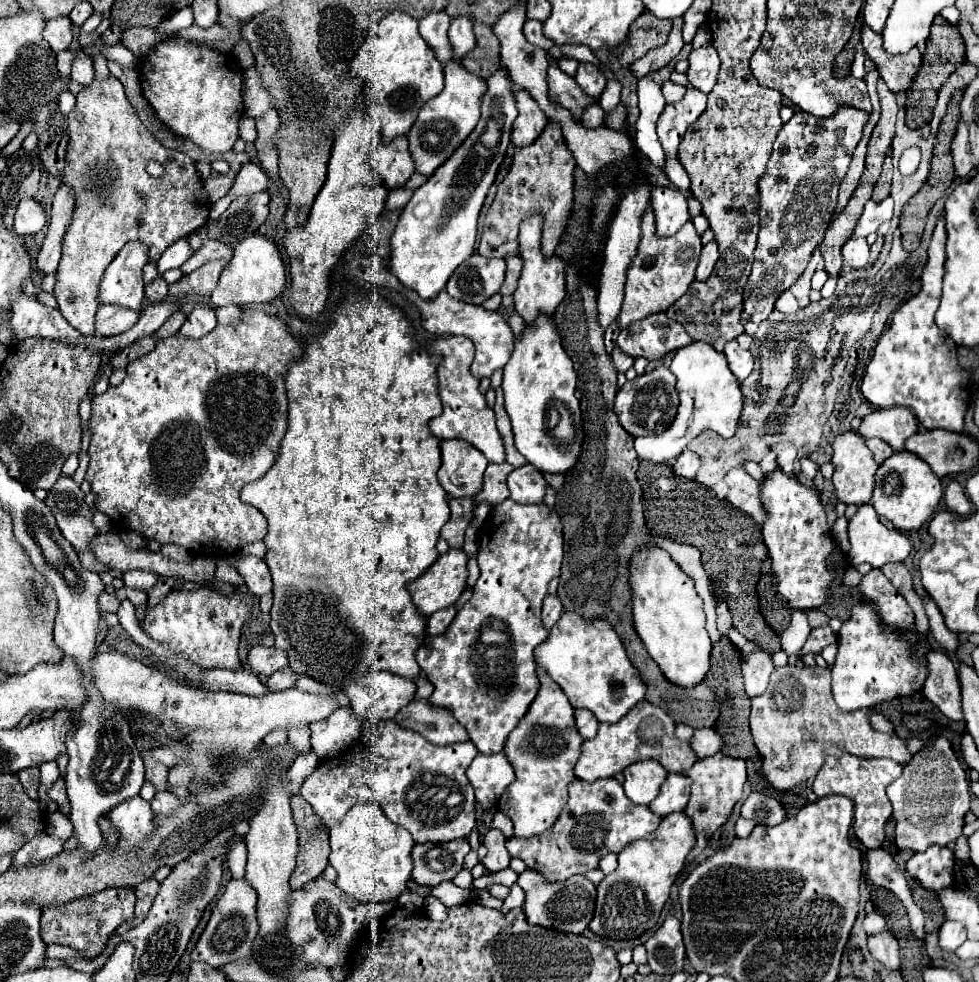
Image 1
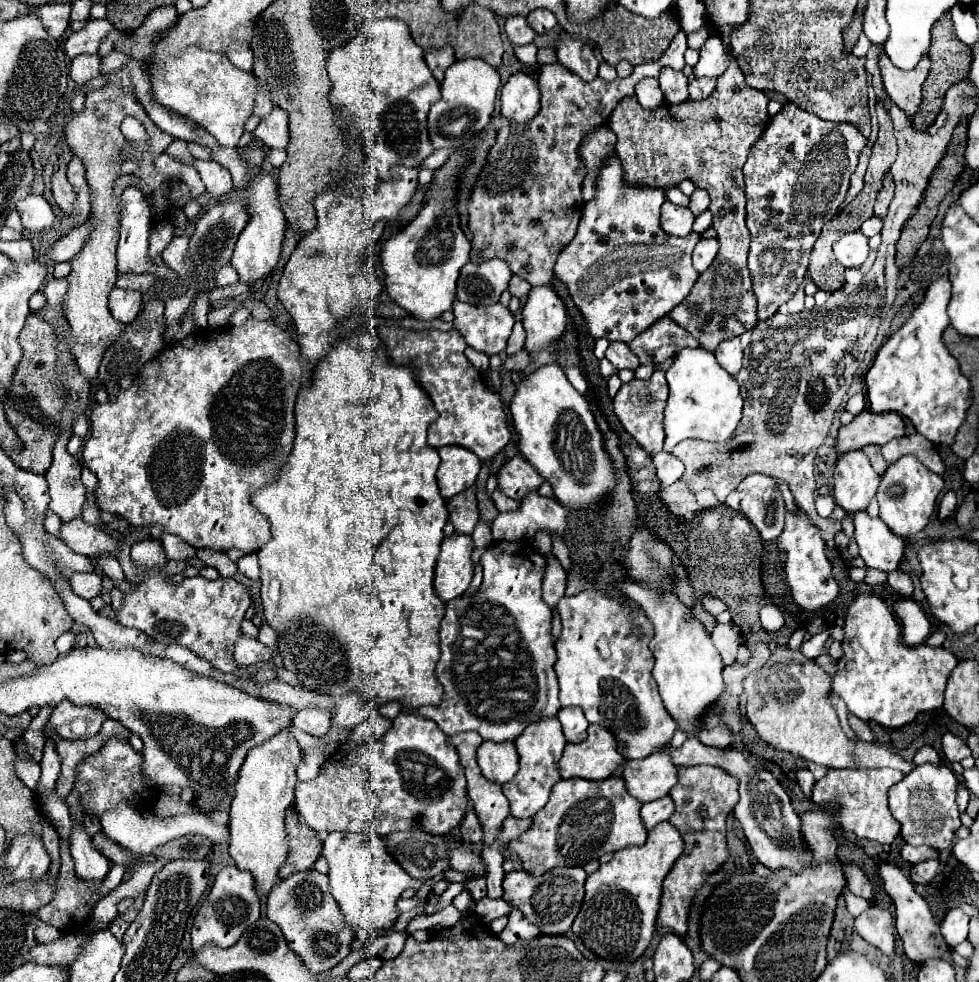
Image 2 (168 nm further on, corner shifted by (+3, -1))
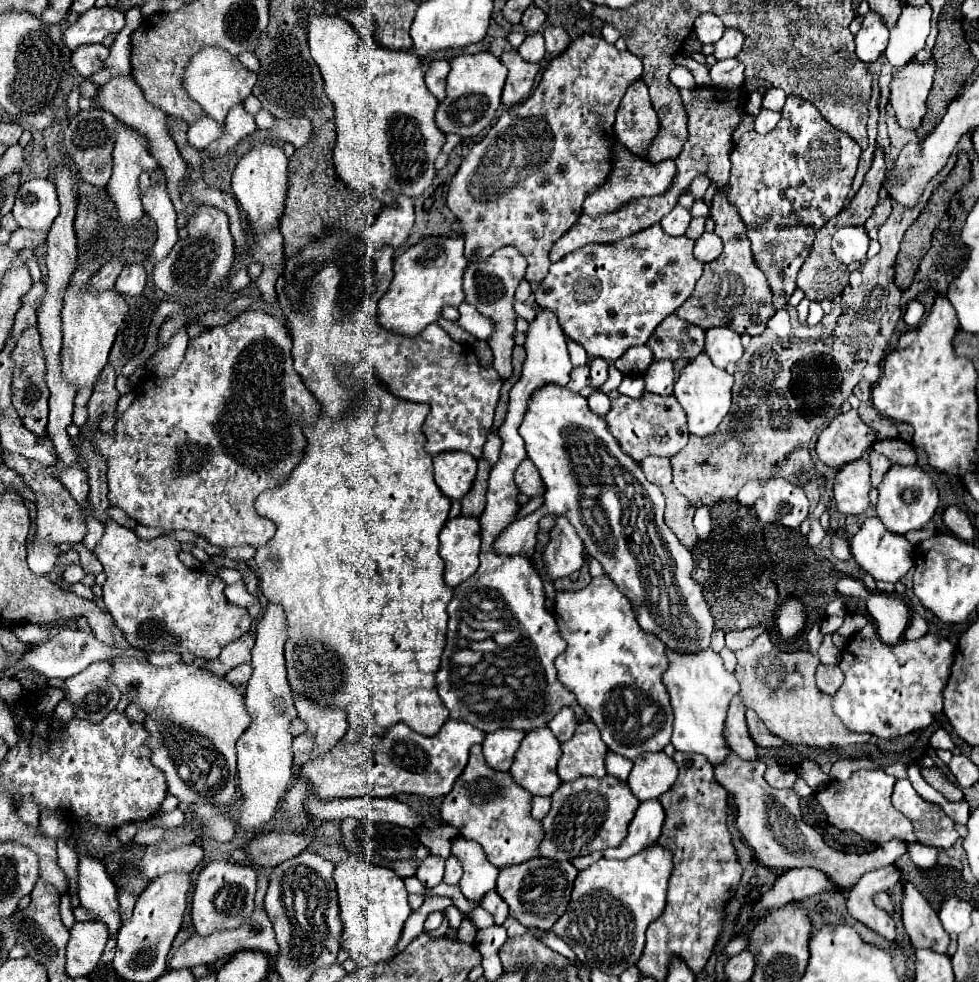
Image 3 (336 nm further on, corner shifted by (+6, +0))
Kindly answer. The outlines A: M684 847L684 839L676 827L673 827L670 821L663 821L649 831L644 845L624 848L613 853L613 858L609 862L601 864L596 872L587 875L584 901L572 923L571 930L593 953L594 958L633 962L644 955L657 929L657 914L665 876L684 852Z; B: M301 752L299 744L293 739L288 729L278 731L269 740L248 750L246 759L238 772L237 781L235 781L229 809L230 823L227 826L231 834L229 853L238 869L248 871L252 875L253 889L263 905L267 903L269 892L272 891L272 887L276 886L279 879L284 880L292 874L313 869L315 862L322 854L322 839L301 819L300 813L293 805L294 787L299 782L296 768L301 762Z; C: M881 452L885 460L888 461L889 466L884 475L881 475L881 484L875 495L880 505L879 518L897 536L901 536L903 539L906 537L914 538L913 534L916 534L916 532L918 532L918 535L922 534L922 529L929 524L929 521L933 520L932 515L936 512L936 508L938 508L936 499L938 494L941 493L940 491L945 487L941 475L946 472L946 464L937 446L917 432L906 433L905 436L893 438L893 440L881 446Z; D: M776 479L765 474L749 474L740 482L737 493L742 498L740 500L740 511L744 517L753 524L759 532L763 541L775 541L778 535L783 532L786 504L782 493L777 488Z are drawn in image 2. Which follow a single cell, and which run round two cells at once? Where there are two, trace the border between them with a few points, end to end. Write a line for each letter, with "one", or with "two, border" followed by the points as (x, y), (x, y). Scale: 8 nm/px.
A: one
B: two, border (292, 805), (284, 812), (288, 850), (287, 856), (279, 869), (279, 878)
C: two, border (889, 463), (903, 455), (910, 454), (930, 470), (940, 475)
D: one

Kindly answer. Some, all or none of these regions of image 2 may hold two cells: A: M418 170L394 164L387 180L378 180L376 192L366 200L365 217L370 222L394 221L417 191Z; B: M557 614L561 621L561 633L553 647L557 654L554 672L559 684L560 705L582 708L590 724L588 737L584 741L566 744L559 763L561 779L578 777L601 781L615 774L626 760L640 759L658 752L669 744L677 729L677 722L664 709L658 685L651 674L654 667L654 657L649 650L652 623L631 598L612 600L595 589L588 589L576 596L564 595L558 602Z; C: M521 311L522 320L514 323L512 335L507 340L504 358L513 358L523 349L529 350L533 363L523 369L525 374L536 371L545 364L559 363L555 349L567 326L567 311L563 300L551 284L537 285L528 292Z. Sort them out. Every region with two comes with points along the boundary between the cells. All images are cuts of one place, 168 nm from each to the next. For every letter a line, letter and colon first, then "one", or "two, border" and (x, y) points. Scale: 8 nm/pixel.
A: one
B: two, border (590, 724), (595, 723), (606, 728), (617, 741), (620, 752), (627, 759)
C: two, border (521, 320), (524, 334), (525, 348)

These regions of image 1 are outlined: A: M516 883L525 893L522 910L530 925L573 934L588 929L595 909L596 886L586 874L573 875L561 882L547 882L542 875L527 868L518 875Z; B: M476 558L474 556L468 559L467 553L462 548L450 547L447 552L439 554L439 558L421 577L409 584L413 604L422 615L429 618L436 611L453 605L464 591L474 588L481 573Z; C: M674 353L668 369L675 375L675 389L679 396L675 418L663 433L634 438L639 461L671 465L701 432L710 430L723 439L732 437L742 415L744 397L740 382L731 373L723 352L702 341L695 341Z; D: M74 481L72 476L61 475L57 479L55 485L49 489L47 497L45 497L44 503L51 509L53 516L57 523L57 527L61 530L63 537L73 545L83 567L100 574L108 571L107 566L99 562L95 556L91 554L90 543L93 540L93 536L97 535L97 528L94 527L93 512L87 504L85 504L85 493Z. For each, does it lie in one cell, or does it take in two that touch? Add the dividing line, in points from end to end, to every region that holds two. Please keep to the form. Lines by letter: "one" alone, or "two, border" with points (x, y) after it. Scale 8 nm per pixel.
A: one
B: two, border (468, 559), (466, 564), (468, 575), (464, 585), (465, 590)
C: one
D: one

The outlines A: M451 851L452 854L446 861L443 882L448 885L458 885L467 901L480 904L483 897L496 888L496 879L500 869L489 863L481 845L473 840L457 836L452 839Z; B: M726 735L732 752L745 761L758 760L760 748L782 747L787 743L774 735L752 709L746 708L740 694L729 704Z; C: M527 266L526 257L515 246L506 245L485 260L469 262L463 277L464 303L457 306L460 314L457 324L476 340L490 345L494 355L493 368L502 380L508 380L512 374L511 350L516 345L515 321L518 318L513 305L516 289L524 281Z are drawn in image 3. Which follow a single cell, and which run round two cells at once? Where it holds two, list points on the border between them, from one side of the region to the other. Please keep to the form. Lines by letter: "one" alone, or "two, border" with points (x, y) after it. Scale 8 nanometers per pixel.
A: two, border (452, 854), (460, 861), (463, 869), (457, 882), (458, 884)
B: two, border (747, 709), (745, 711), (745, 721), (748, 732), (759, 748)
C: two, border (464, 302), (468, 302), (493, 325), (494, 329), (486, 340)

